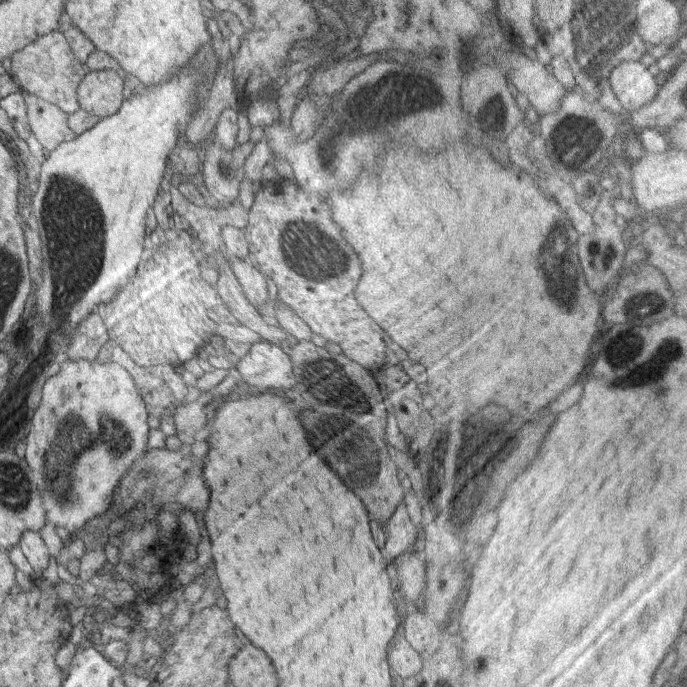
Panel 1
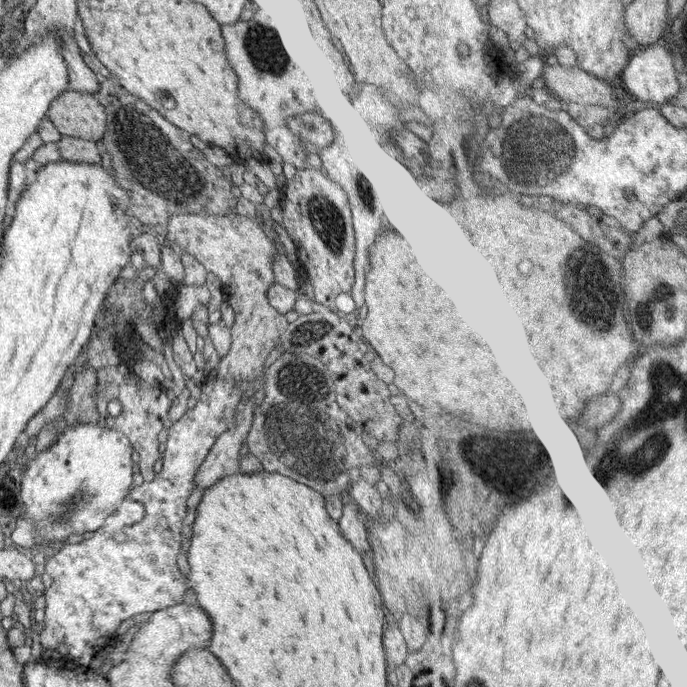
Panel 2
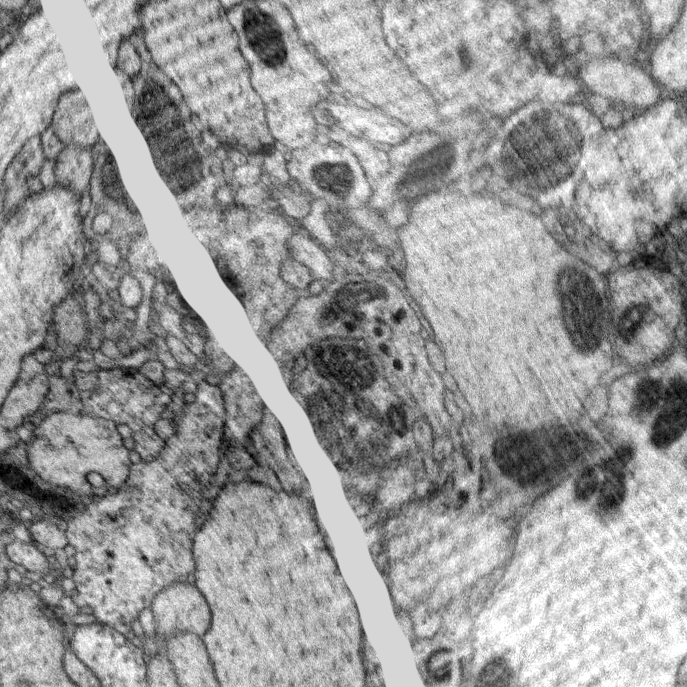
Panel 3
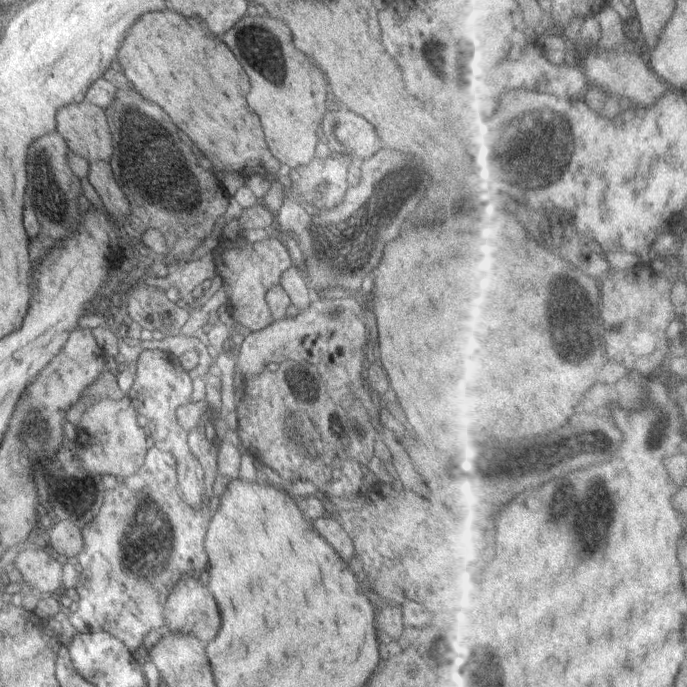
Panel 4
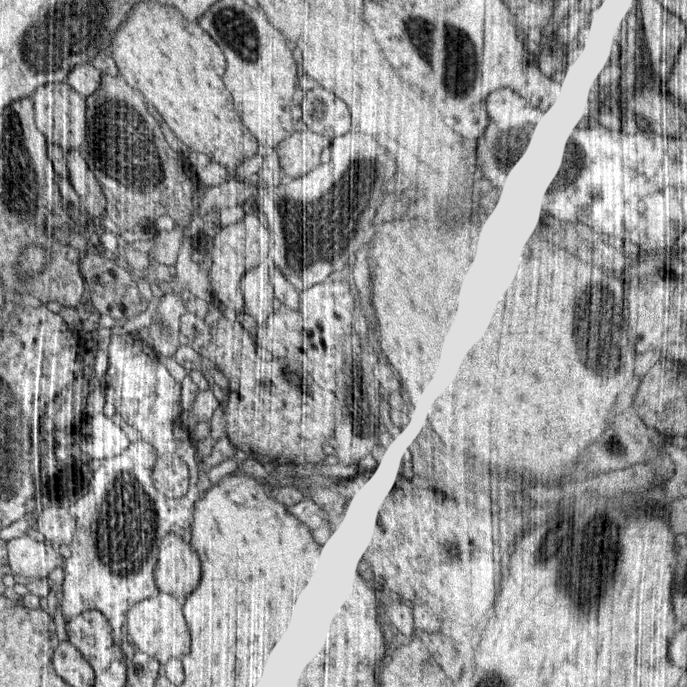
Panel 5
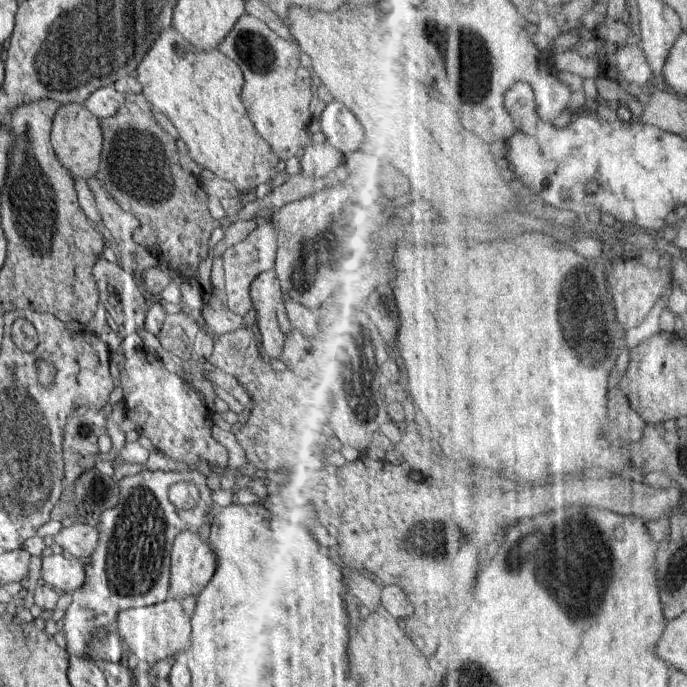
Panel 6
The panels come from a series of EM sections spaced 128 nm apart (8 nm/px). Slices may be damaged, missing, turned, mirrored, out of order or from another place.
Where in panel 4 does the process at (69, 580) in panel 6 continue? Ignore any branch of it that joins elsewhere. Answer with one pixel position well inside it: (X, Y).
(41, 571)

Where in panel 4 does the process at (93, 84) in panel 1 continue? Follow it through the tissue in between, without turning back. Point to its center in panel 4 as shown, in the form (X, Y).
(85, 129)

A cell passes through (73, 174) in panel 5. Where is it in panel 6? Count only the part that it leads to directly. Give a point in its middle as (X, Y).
(122, 225)

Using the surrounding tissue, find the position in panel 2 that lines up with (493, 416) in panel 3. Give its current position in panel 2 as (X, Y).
(446, 413)

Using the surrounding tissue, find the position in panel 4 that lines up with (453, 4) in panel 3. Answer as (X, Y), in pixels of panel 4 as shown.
(449, 10)

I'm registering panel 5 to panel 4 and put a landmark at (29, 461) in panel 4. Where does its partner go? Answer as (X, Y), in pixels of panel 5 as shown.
(5, 454)

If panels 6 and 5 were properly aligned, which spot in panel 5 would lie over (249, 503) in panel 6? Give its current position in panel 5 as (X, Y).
(234, 488)

